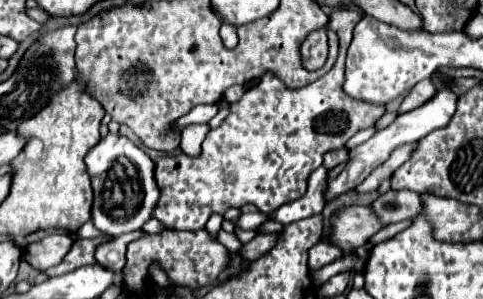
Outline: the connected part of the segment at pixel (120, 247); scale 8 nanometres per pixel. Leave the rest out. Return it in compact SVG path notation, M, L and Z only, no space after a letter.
M115 237L113 241L101 243L95 249L95 259L111 271L123 271L123 267L125 267L125 249L127 249L127 245L119 239L121 237Z

